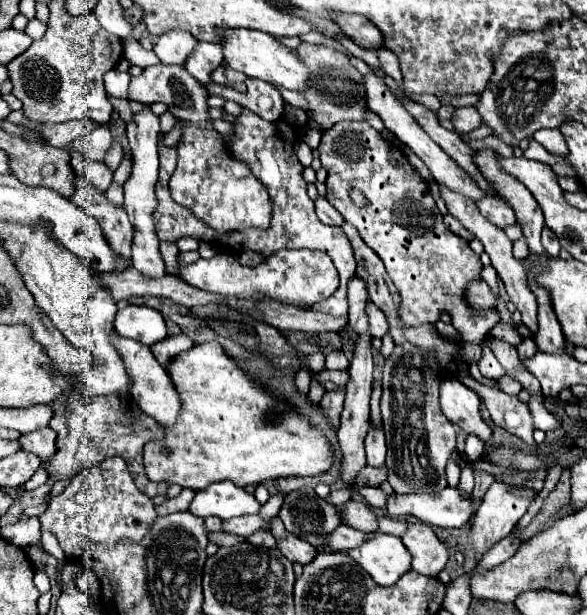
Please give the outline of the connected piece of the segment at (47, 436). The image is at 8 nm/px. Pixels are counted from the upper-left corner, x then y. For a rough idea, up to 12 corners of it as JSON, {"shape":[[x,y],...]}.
{"shape":[[45,427],[21,435],[23,451],[33,451],[43,465],[55,453],[55,431]]}

